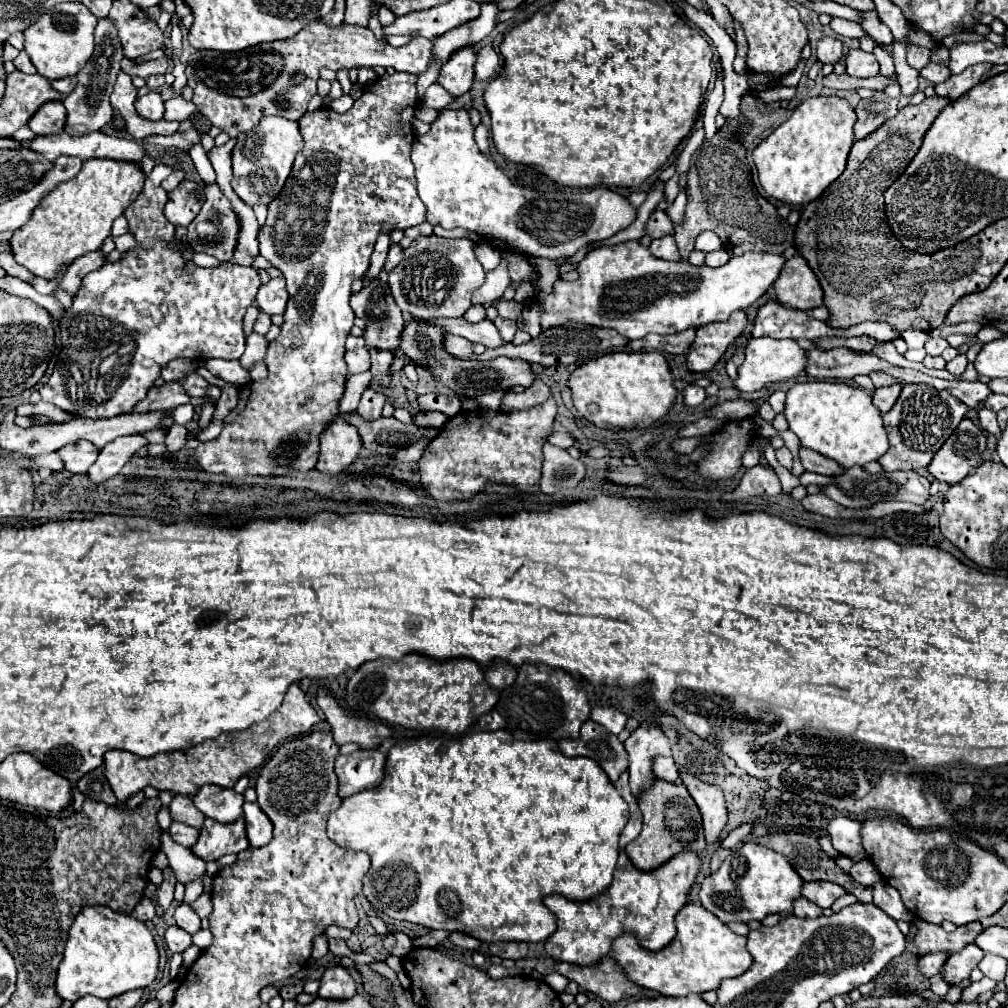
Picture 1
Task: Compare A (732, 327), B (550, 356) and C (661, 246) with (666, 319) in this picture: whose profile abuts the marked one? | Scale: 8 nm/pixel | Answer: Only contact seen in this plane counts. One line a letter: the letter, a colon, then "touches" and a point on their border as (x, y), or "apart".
A: touches (721, 321)
B: touches (591, 326)
C: touches (660, 257)

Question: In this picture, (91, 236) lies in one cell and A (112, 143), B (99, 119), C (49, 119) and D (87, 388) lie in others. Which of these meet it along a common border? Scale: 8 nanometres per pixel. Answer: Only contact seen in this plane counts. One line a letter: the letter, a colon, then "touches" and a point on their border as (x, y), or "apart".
A: touches (111, 159)
B: apart
C: apart
D: touches (136, 196)

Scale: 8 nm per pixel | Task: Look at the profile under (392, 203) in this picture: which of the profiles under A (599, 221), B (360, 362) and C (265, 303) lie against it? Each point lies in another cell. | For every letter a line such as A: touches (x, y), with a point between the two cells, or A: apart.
A: touches (415, 179)
B: touches (345, 362)
C: touches (287, 293)

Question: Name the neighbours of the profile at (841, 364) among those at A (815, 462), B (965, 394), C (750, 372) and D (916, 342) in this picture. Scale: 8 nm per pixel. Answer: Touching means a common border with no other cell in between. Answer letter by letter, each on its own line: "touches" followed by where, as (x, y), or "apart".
A: apart
B: touches (908, 375)
C: touches (806, 361)
D: apart

